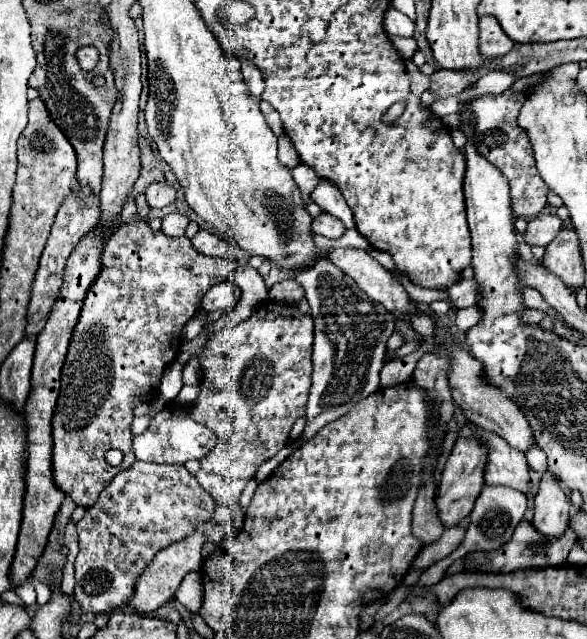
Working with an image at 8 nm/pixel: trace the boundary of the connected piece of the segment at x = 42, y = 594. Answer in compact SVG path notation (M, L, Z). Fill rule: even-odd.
M29 579L27 583L31 583L31 585L35 587L35 591L37 591L37 603L39 603L39 605L45 605L45 603L49 603L49 599L51 599L51 589L49 589L49 587L45 587L43 583L39 583L39 581L33 581L33 579Z

